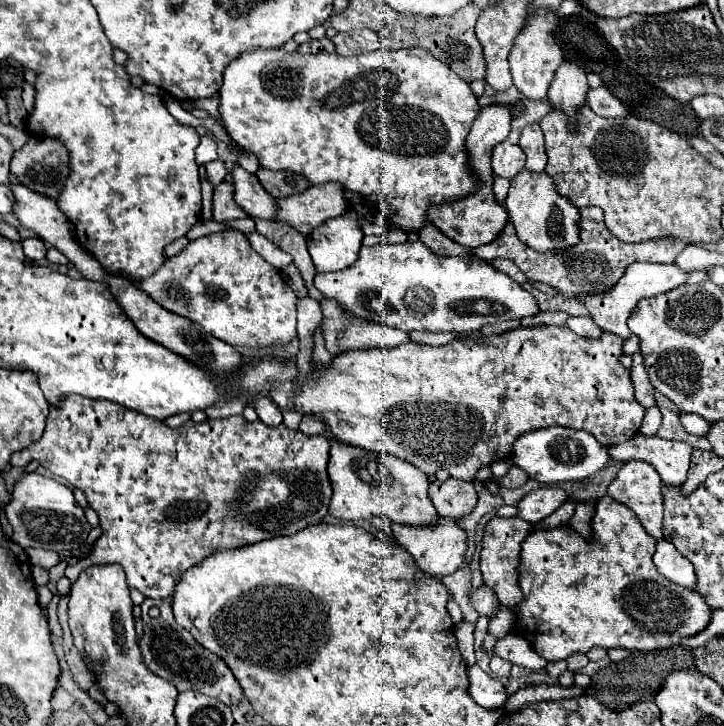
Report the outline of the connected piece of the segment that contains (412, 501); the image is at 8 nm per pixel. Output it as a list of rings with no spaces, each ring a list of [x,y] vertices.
[[[332,441],[332,449],[330,449],[330,461],[328,461],[328,475],[332,481],[332,501],[330,501],[330,515],[336,519],[344,519],[344,521],[368,521],[372,517],[388,517],[392,523],[398,525],[412,525],[412,527],[426,527],[426,525],[438,525],[438,513],[428,497],[428,477],[424,473],[420,473],[420,469],[416,469],[414,465],[410,465],[408,461],[402,461],[398,457],[392,455],[380,455],[380,453],[372,453],[372,451],[364,451],[364,449],[356,449],[344,443],[336,443]]]

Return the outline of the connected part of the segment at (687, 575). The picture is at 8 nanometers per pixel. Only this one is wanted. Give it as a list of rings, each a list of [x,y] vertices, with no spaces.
[[[662,539],[658,541],[654,553],[654,565],[672,583],[682,585],[686,589],[696,589],[694,565],[684,555],[680,555],[670,541],[662,541]]]

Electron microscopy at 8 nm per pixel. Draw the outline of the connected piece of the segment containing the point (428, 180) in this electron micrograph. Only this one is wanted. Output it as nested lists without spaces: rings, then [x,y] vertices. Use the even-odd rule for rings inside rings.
[[[420,47],[412,49],[380,49],[374,53],[364,53],[364,55],[354,55],[354,57],[342,57],[338,53],[314,53],[314,55],[302,55],[302,53],[286,53],[284,49],[252,49],[248,53],[242,53],[232,61],[226,71],[224,71],[224,85],[220,89],[220,115],[224,119],[224,125],[230,133],[230,137],[242,145],[246,151],[254,153],[264,169],[272,171],[292,171],[292,173],[302,173],[308,177],[312,185],[320,183],[342,183],[346,189],[356,191],[360,195],[380,195],[388,207],[390,207],[390,219],[394,221],[396,227],[400,229],[420,229],[426,221],[426,209],[430,203],[448,203],[454,201],[456,197],[464,197],[464,193],[472,193],[476,187],[474,177],[468,173],[468,155],[466,155],[466,135],[470,133],[470,125],[474,117],[478,115],[480,107],[476,103],[474,93],[470,91],[470,85],[460,79],[450,67],[440,63],[436,57],[432,57],[428,51]]]

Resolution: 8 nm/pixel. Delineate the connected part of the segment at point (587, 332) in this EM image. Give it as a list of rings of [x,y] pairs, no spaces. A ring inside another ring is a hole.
[[[570,317],[566,321],[566,327],[570,327],[576,335],[580,335],[584,339],[596,339],[602,335],[598,325],[590,317]]]

